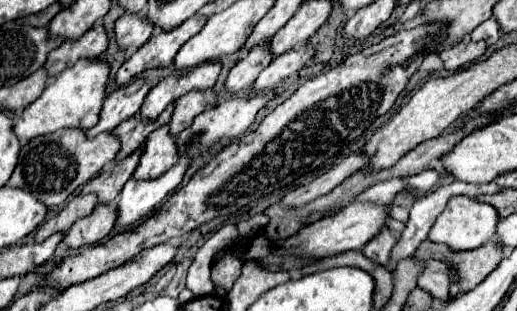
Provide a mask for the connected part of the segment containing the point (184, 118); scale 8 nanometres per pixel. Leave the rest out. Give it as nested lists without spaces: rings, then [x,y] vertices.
[[[191,91],[185,97],[177,99],[171,115],[171,123],[169,123],[169,133],[177,135],[185,127],[189,127],[189,123],[203,111],[205,103],[215,103],[215,95],[209,95],[209,99],[205,99],[203,91]]]

